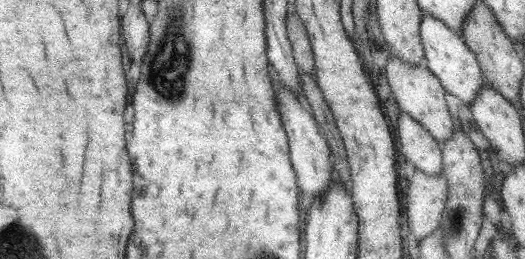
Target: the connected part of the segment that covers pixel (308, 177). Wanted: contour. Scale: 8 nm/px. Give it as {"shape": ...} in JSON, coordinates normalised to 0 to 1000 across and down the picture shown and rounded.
{"shape":[[[520,270],[518,297],[522,297],[520,332],[526,340],[528,429],[535,444],[533,463],[539,467],[537,483],[549,525],[552,614],[566,680],[568,722],[573,749],[604,764],[604,749],[615,749],[627,726],[630,687],[638,680],[629,564],[594,432],[581,425],[581,409],[541,340],[539,317],[524,297]]]}

